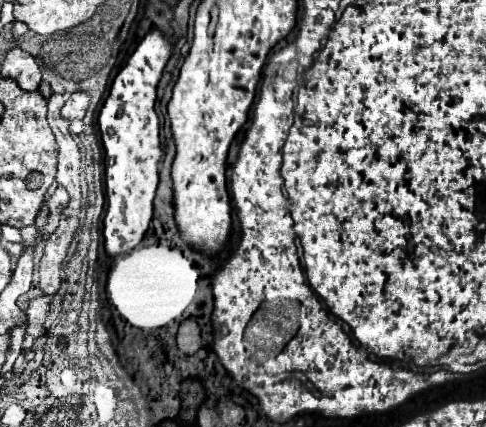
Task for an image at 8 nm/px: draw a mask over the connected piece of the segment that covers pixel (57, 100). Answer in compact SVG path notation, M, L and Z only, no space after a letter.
M54 93L54 95L50 97L50 101L48 101L48 119L62 119L62 117L60 117L60 109L62 109L64 103L66 103L64 97Z

